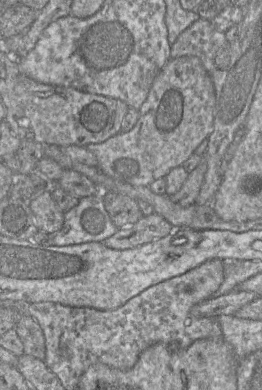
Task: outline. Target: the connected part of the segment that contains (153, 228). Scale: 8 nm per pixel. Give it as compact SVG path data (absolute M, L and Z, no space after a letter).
M154 212L148 216L142 216L129 226L118 228L103 243L111 249L131 249L165 237L173 231L174 227L165 218Z

